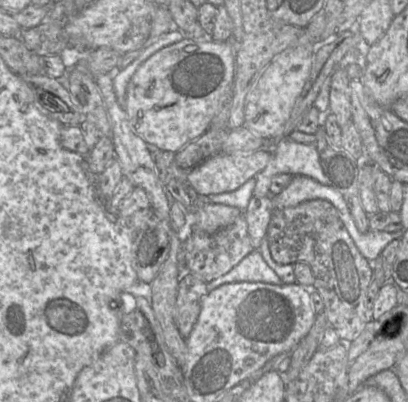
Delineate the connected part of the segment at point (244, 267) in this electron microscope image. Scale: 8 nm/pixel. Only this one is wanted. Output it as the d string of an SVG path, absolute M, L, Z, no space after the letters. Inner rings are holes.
M258 250L248 254L228 273L206 283L208 292L223 284L235 282L263 282L268 284L283 284L278 275L267 265Z

